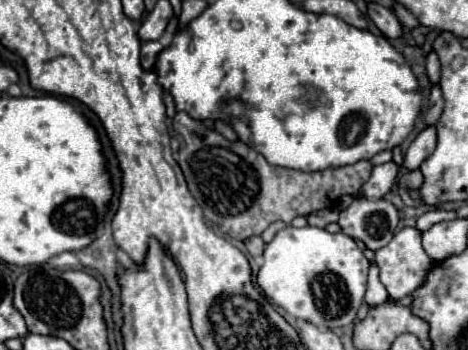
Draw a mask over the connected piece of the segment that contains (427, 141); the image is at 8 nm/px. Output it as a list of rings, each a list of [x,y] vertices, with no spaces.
[[[434,126],[424,128],[416,136],[416,140],[410,144],[410,148],[408,148],[406,156],[404,156],[404,166],[408,170],[416,170],[432,154],[434,146],[436,146],[436,130],[434,130]]]

